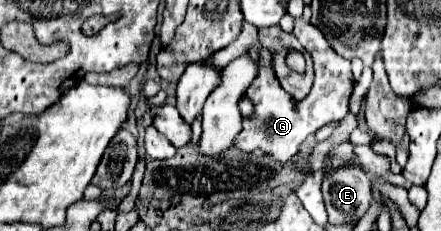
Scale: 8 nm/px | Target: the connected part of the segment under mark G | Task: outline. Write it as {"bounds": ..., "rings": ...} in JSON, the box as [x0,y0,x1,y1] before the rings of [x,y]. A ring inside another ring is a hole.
{"bounds":[234,19,354,165],"rings":[[[296,19],[292,35],[300,41],[300,45],[310,53],[316,69],[314,87],[308,97],[304,97],[300,103],[292,101],[292,105],[278,105],[278,97],[266,97],[266,77],[264,69],[260,69],[260,75],[256,77],[254,85],[246,91],[254,105],[252,119],[242,119],[242,133],[236,135],[234,147],[238,147],[244,153],[262,151],[264,155],[274,157],[278,163],[286,165],[292,155],[296,155],[298,147],[304,143],[304,139],[312,133],[316,133],[320,127],[324,127],[330,121],[338,121],[348,113],[348,99],[354,89],[354,77],[350,61],[338,57],[326,37],[322,37],[322,31],[318,31],[314,25],[304,23],[302,19]]]}

